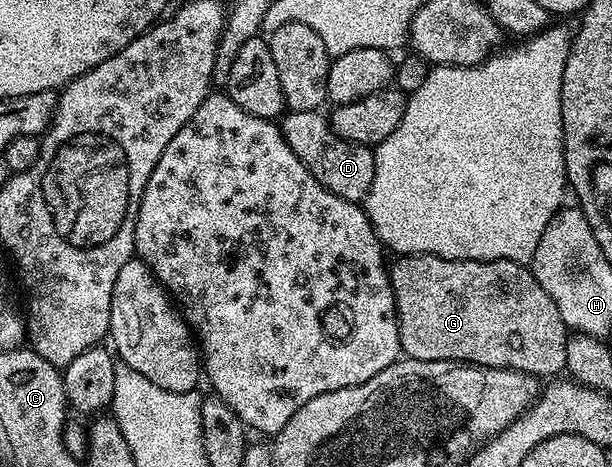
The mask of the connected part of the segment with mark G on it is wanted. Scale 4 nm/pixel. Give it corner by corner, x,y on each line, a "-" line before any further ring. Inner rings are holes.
403,254
397,255
393,260
396,261
393,264
391,261
388,278
392,283
394,302
396,303
400,351
407,359
459,360
462,364
475,364
477,368
509,368
537,378
556,378
565,371
566,342
570,332
564,325
554,299
550,298
546,290
535,280
531,267
509,260
447,260
441,256
406,256

